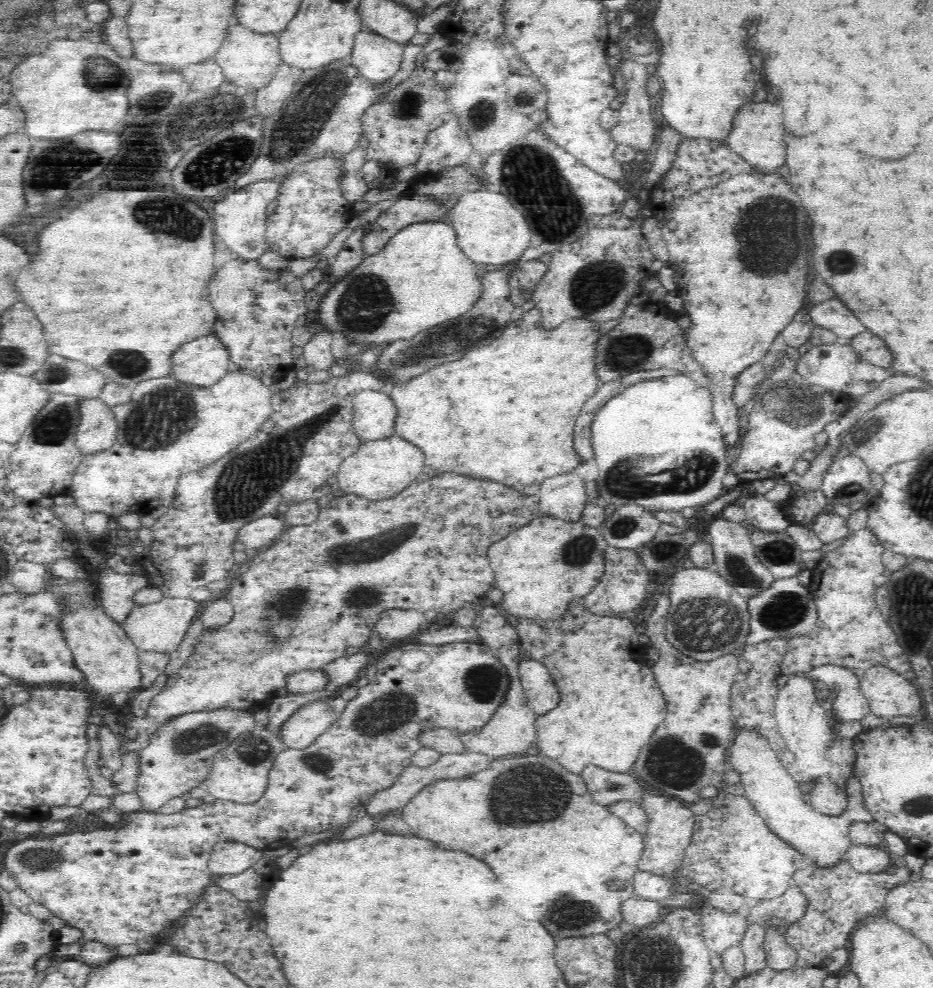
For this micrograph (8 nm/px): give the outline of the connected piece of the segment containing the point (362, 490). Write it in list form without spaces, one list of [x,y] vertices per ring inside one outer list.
[[[394,432],[390,436],[361,440],[356,451],[350,453],[339,465],[338,472],[332,483],[335,493],[354,493],[370,500],[388,498],[400,492],[408,484],[420,479],[424,466],[424,456],[420,448]]]

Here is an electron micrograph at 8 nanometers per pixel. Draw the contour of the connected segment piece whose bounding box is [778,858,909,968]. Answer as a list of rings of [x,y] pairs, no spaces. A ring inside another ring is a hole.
[[[806,858],[806,862],[802,866],[795,868],[791,876],[792,884],[798,887],[805,896],[804,910],[801,913],[801,917],[795,921],[790,921],[790,924],[782,923],[778,925],[784,941],[796,951],[795,967],[820,967],[822,962],[834,950],[848,947],[849,936],[852,934],[852,929],[856,928],[858,921],[868,915],[872,915],[872,912],[884,910],[887,892],[891,888],[896,888],[897,885],[902,884],[908,871],[909,867],[907,864],[898,863],[879,873],[858,872],[856,868],[851,867],[846,858],[828,865],[818,865],[814,859]]]

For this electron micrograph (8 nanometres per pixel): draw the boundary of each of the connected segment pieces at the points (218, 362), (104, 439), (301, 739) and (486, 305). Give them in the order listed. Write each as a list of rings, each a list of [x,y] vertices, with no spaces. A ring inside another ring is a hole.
[[[214,334],[200,336],[182,344],[172,356],[171,376],[198,386],[214,384],[231,368],[229,352]]]
[[[79,397],[77,413],[75,442],[83,454],[94,454],[114,444],[117,422],[110,406],[99,397]]]
[[[318,700],[295,710],[278,730],[284,746],[303,749],[334,722],[337,701]]]
[[[518,260],[515,264],[504,265],[501,268],[483,269],[480,275],[483,292],[472,308],[455,319],[448,319],[433,327],[422,329],[410,339],[398,339],[374,349],[373,353],[368,353],[367,359],[358,364],[355,370],[377,374],[380,380],[391,387],[424,374],[426,370],[442,362],[459,359],[464,352],[476,346],[488,344],[488,340],[500,336],[500,332],[506,327],[502,317],[520,300],[512,277],[519,264]]]

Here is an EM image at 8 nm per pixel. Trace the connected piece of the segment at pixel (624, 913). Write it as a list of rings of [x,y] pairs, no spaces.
[[[630,896],[619,904],[619,914],[625,922],[626,928],[646,928],[656,924],[663,914],[664,904],[659,901],[643,899],[638,896]]]

